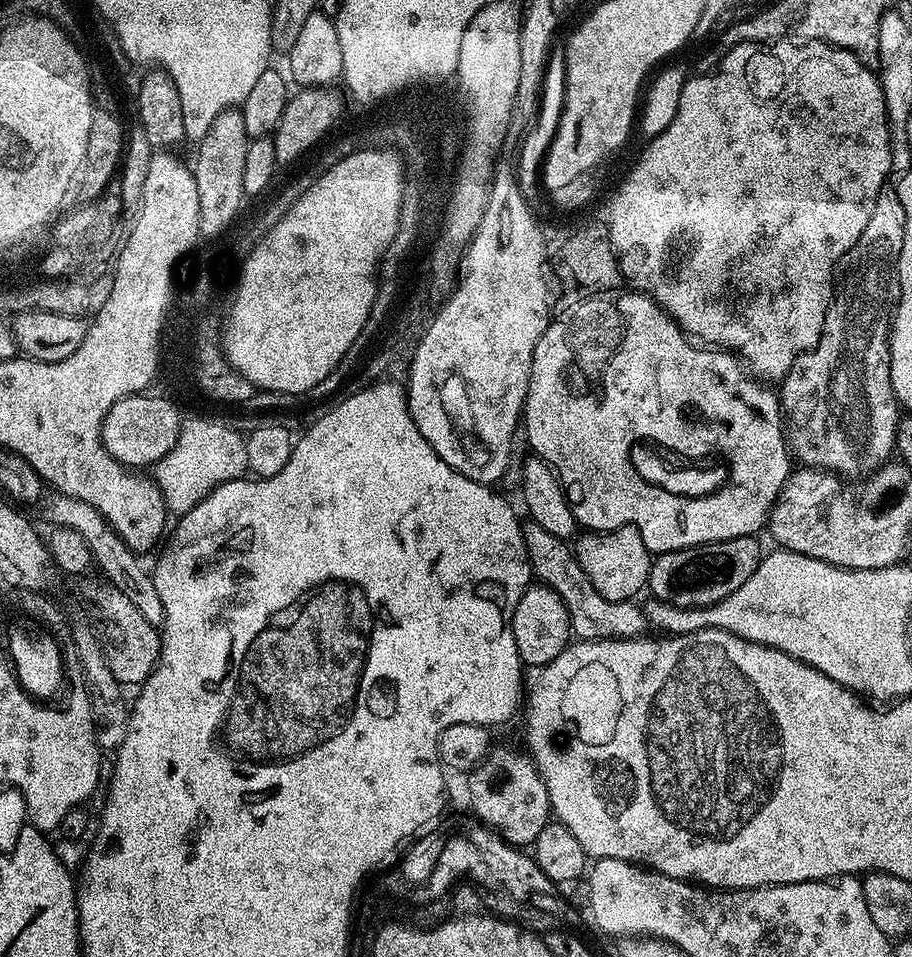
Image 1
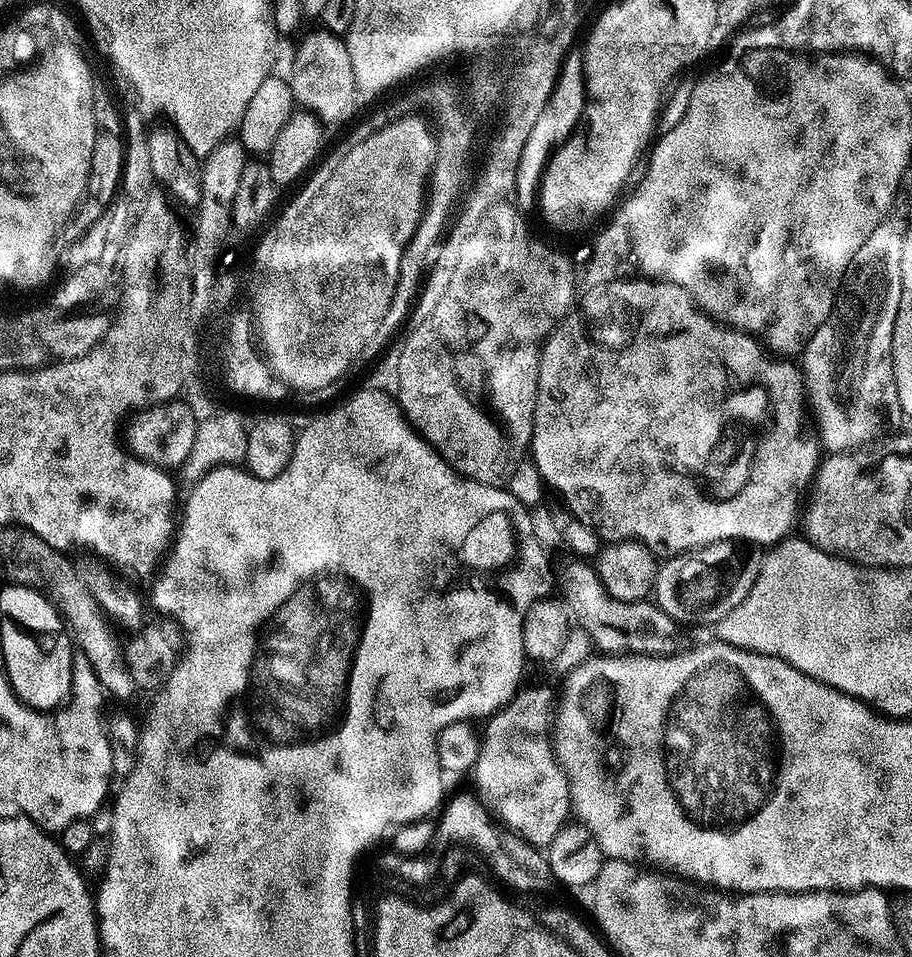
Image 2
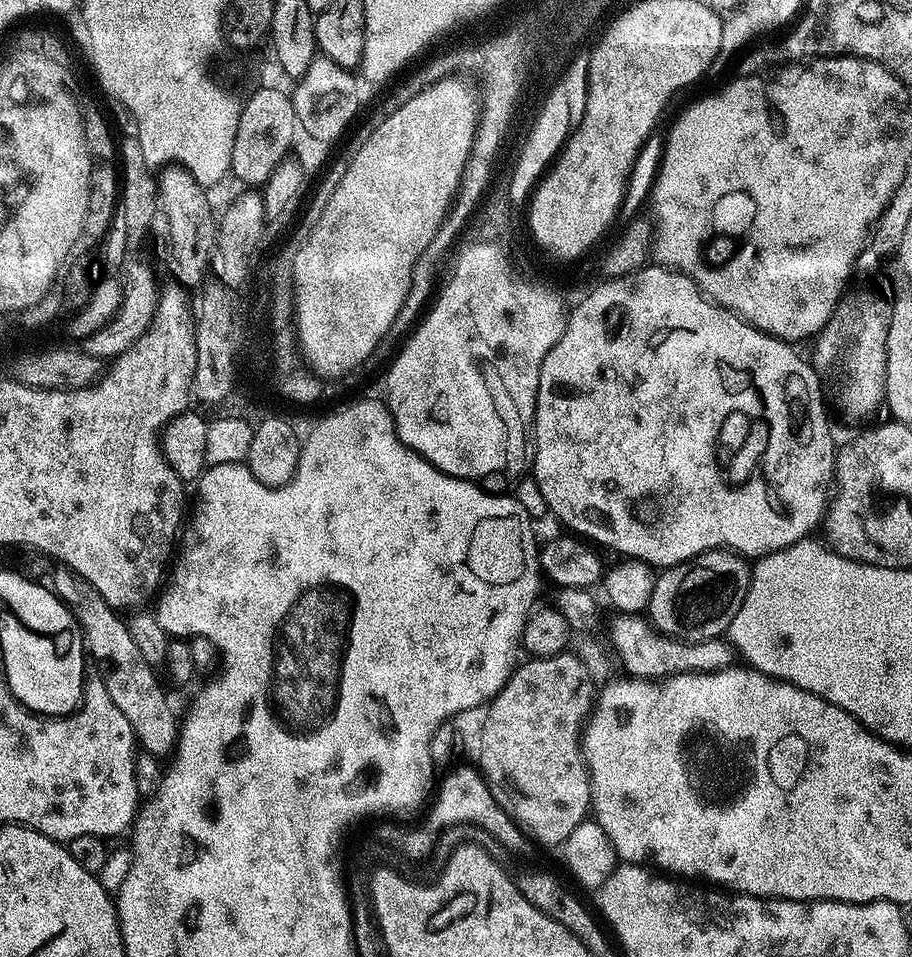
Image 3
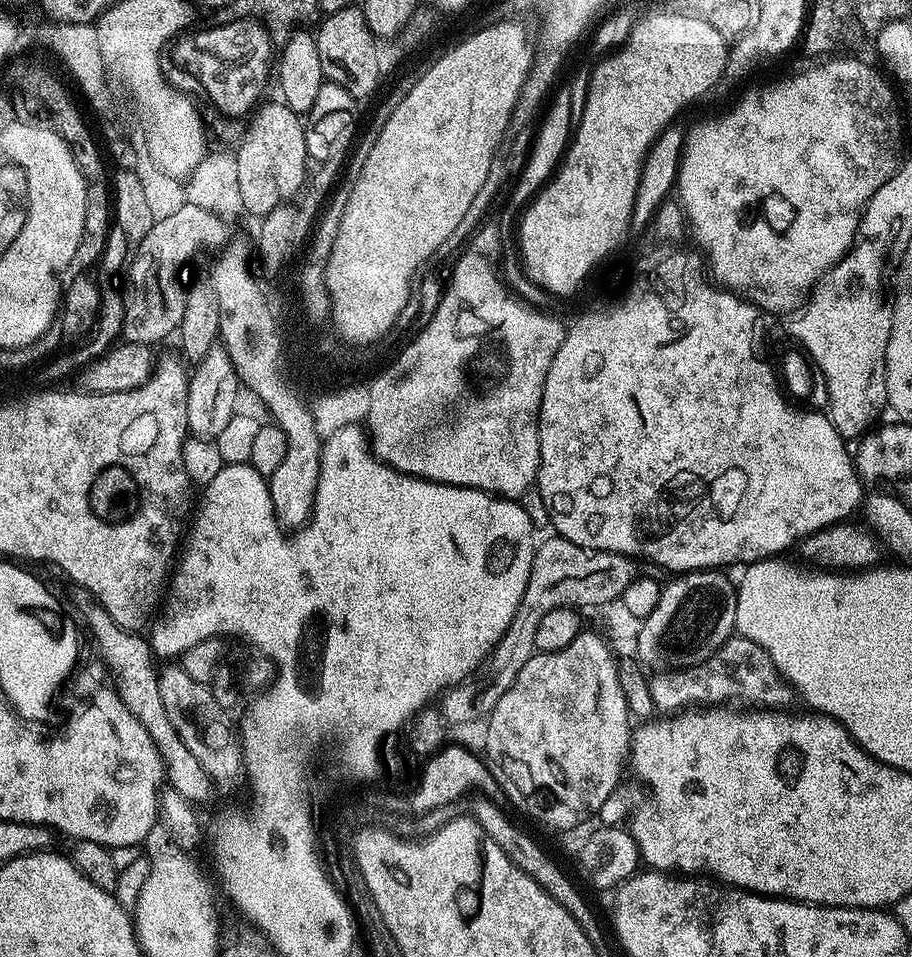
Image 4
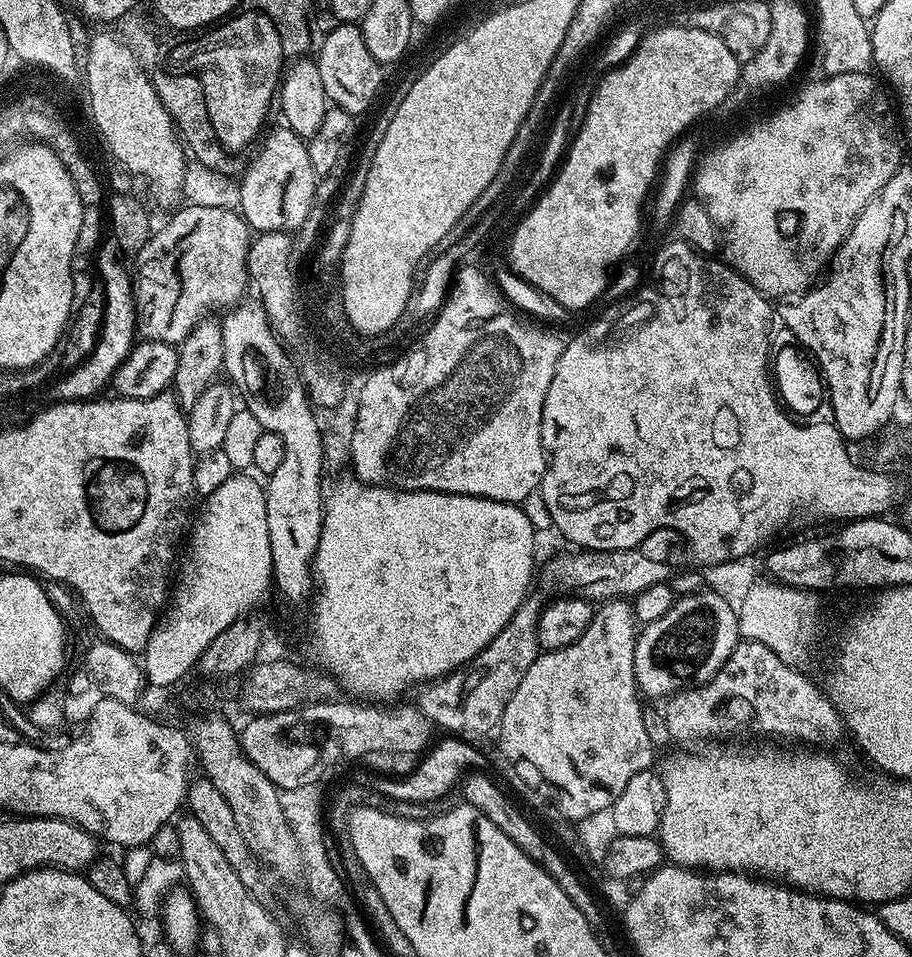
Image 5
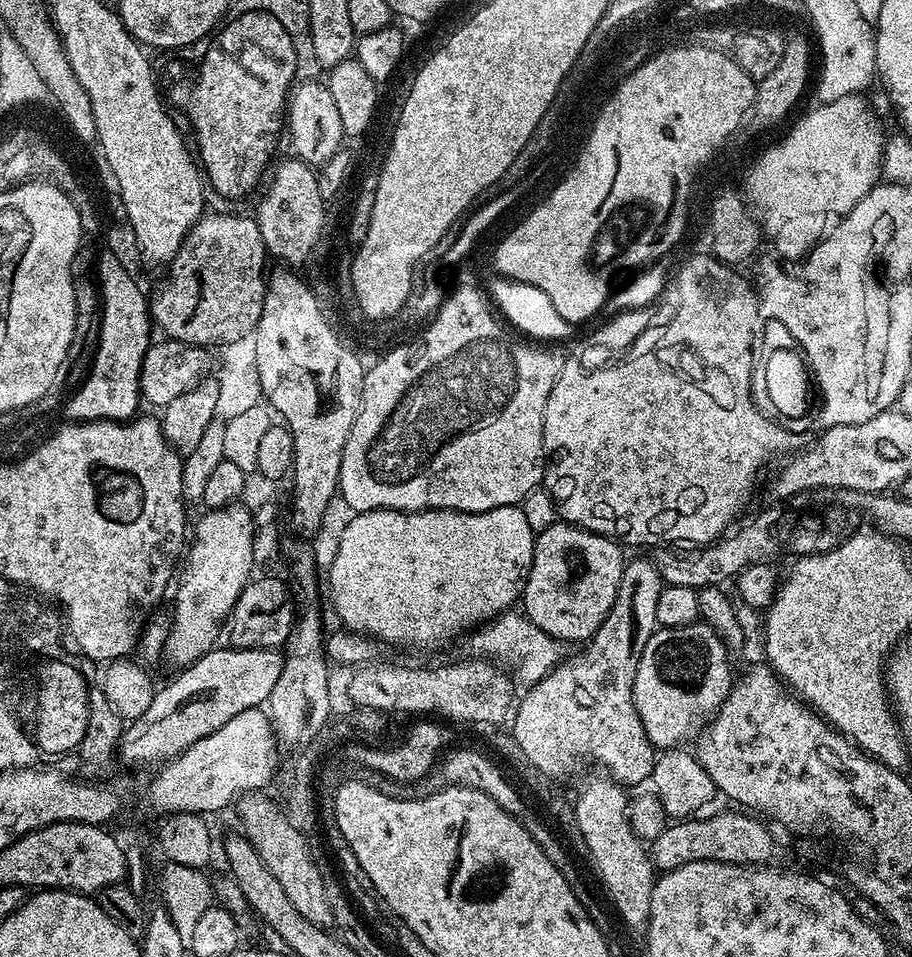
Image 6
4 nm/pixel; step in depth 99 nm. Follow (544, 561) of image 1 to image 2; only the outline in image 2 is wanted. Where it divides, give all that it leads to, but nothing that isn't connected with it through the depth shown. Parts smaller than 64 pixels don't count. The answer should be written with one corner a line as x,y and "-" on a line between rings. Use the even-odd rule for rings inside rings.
572,562
558,572
558,592
584,632
604,654
631,654
644,657
668,657
677,651
678,625
651,599
622,602
602,586
600,575
588,562

